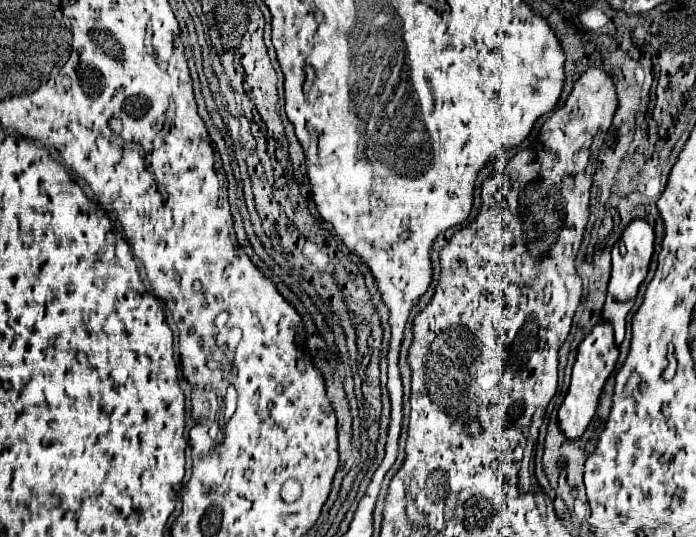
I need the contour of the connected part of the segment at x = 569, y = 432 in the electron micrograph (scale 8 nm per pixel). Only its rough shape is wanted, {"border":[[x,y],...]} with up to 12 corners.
{"border":[[612,325],[578,347],[558,409],[566,439],[586,433],[618,361]]}

